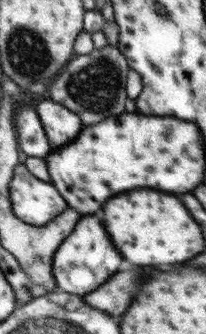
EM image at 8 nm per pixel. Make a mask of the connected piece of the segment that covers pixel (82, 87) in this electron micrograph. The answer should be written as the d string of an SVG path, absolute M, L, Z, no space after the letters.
M110 44L94 49L90 54L77 55L68 62L64 72L50 86L47 97L53 102L76 112L82 124L96 124L98 120L119 116L125 112L127 94L128 60L122 56L117 46Z

